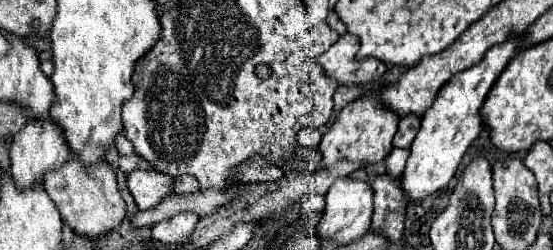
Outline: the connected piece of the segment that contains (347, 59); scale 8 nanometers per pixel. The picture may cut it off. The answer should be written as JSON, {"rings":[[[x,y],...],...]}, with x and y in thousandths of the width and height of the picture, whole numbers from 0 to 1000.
{"rings":[[[637,132],[618,140],[590,212],[582,212],[571,252],[586,268],[590,300],[608,316],[615,340],[665,332],[694,300],[698,260],[680,244],[676,228],[662,228],[658,244],[644,236],[651,188],[651,156],[637,148]]]}

